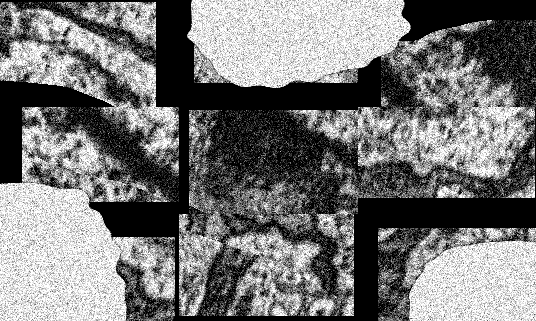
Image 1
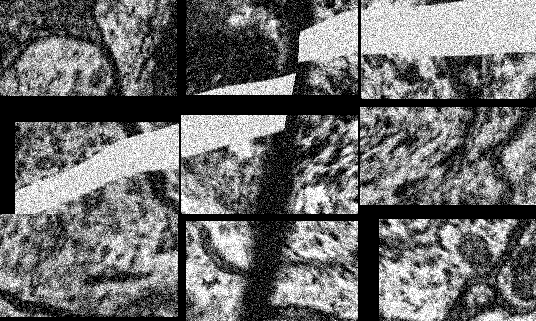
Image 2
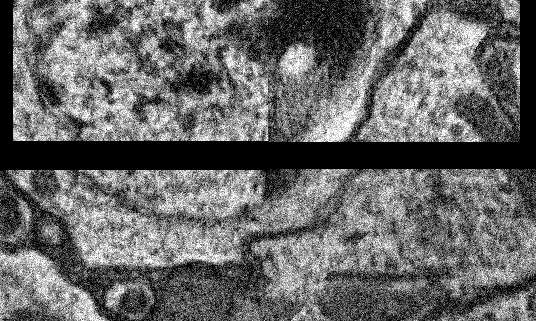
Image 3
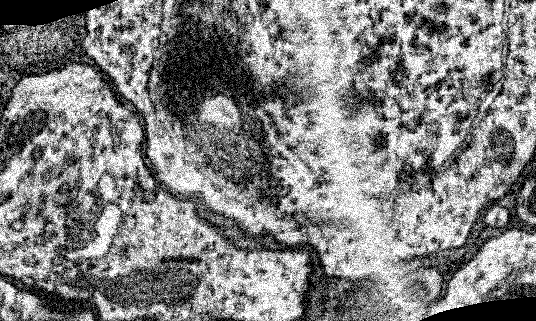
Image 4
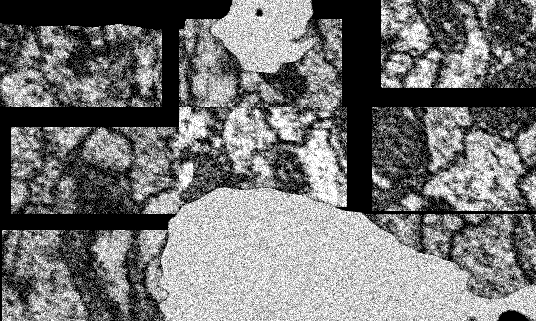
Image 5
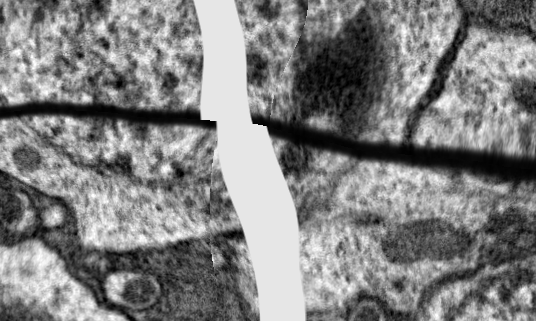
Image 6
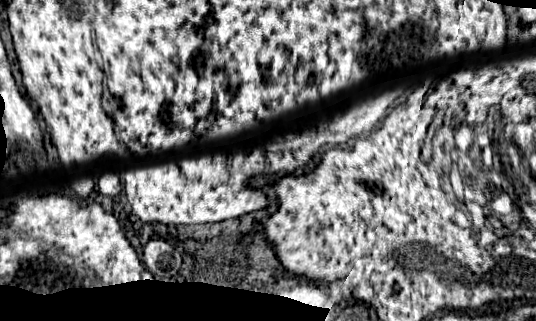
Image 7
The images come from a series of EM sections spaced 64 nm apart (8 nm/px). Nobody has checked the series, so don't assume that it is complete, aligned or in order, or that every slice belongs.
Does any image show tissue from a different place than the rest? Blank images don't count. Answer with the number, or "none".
5

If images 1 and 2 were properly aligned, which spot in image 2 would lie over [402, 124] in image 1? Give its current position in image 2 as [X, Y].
[298, 274]

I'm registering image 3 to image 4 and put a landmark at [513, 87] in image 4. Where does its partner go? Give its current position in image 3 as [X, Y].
[30, 102]

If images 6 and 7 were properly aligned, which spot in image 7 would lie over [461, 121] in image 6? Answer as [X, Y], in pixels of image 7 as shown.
[468, 92]

